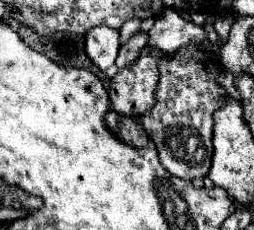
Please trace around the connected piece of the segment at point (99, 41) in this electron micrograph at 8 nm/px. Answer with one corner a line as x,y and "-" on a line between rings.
99,25
85,35
85,55
101,71
107,71
107,67
115,63
117,51
119,51
119,31
107,25

